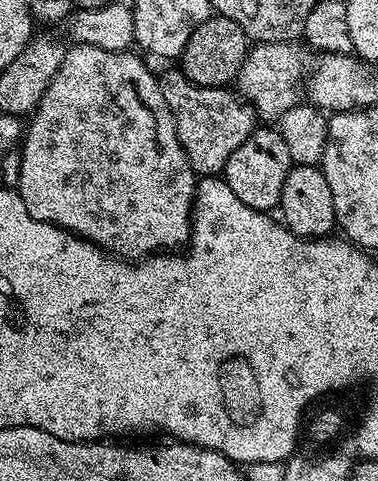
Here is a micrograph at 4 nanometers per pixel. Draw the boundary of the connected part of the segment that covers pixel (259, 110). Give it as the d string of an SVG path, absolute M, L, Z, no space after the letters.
M256 43L248 51L241 70L236 74L233 84L240 96L255 110L256 117L267 122L278 121L294 104L300 103L301 85L305 80L305 64L299 61L290 43Z

